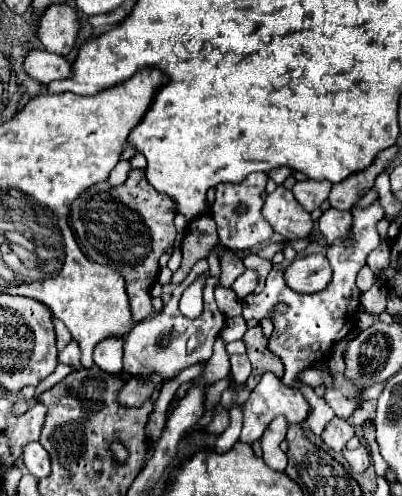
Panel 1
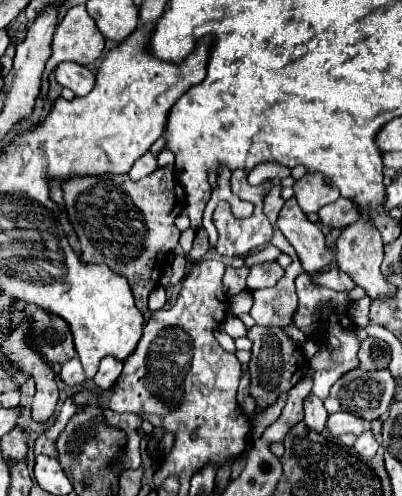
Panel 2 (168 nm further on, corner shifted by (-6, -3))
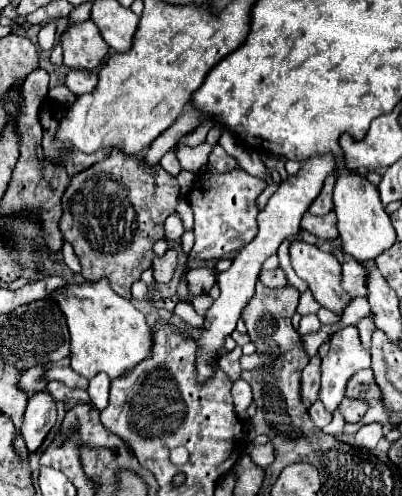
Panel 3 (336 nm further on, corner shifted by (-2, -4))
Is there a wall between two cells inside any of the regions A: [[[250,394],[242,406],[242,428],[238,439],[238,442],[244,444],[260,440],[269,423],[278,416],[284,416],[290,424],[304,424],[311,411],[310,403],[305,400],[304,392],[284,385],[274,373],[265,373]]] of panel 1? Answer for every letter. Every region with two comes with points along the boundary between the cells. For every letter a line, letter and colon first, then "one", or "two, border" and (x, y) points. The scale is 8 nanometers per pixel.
A: one

